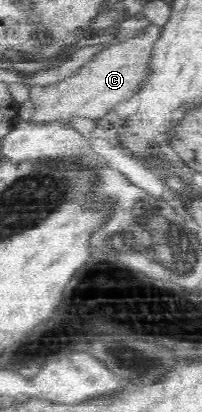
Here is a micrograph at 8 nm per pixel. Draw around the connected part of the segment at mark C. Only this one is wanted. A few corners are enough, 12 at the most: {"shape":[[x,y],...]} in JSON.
{"shape":[[160,33],[98,52],[77,74],[31,85],[34,125],[97,121],[132,97]]}

